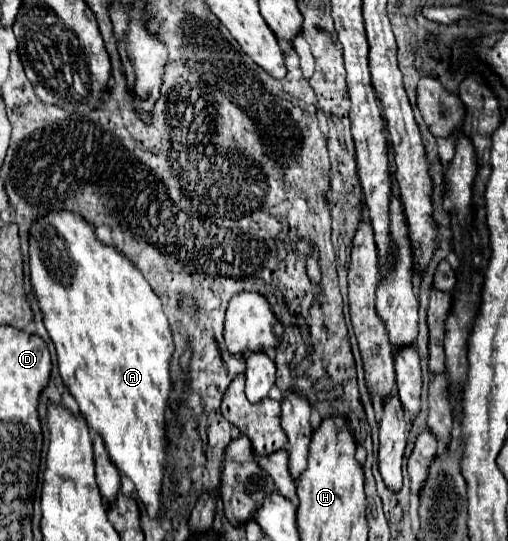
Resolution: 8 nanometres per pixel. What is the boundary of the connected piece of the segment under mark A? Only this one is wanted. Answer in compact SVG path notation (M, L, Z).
M51 211L45 217L39 217L39 219L33 221L33 225L29 229L29 279L31 279L31 287L33 287L33 295L37 299L37 305L39 305L41 313L43 313L45 329L47 329L49 337L51 337L51 341L55 345L57 365L59 365L59 373L61 373L61 379L63 379L65 387L71 391L71 395L79 403L79 409L81 409L83 417L87 419L87 425L95 433L99 433L103 437L105 447L109 451L109 457L113 459L117 469L121 473L125 473L135 483L137 495L143 501L149 517L157 519L159 493L161 493L161 481L163 481L163 463L165 463L165 429L163 429L163 421L165 421L165 405L167 405L167 397L169 397L169 389L171 389L169 359L171 359L173 349L175 349L167 317L165 317L165 313L161 309L161 299L153 293L151 285L145 281L141 271L129 259L125 259L121 253L117 253L111 245L99 243L95 233L93 233L93 229L91 229L91 225L85 223L85 219L79 213L73 213L73 211Z

